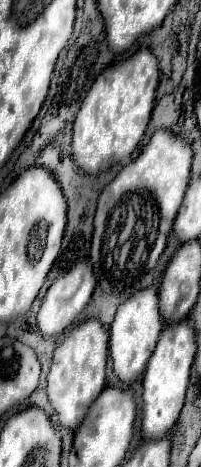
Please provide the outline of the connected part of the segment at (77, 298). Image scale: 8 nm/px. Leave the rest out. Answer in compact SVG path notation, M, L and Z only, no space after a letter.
M83 261L81 265L75 265L71 271L67 271L63 277L55 279L55 283L49 287L39 315L37 315L37 327L41 331L43 337L55 337L61 335L69 325L73 325L73 321L81 315L81 311L87 307L91 295L95 289L95 277L93 277L93 269L89 269L89 261Z

